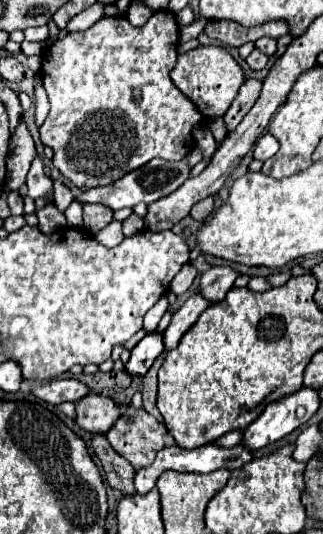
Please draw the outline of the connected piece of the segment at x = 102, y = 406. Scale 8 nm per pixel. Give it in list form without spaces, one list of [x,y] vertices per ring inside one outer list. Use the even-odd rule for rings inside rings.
[[[90,392],[76,404],[76,424],[92,434],[106,434],[118,416],[118,406],[112,402],[112,398],[102,394]]]

